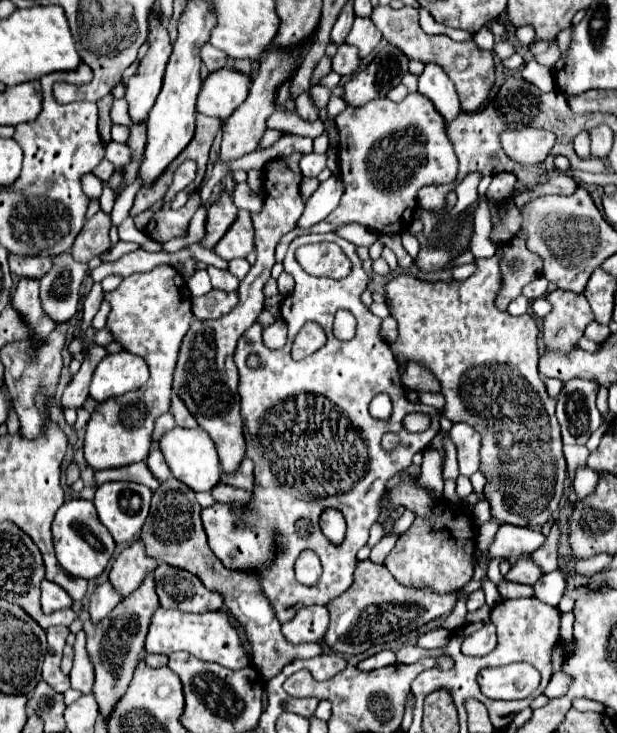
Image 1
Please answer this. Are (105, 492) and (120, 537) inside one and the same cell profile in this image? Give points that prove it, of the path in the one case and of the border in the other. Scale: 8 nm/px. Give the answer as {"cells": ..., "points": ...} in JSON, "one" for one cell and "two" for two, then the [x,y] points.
{"cells":"one","points":[[110,525]]}

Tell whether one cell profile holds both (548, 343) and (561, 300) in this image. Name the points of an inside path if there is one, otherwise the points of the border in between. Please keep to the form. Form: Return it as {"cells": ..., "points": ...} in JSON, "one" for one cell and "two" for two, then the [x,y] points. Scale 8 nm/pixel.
{"cells":"one","points":[[559,322]]}

